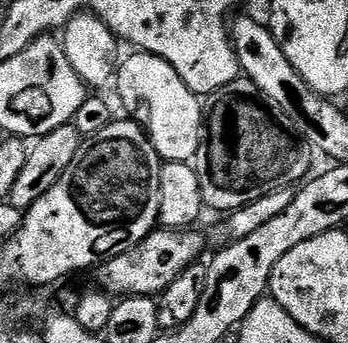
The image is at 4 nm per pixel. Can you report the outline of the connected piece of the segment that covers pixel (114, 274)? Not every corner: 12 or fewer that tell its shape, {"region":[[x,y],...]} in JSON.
{"region":[[156,229],[98,268],[115,297],[158,296],[200,258],[195,229]]}

